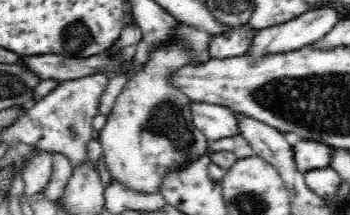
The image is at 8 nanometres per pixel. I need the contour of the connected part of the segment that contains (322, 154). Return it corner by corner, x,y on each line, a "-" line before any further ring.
301,140
293,146
294,161
298,171
304,174
310,170
328,168
332,162
334,147
324,143

